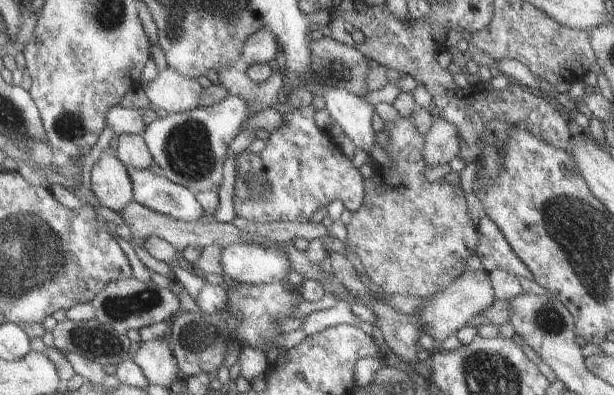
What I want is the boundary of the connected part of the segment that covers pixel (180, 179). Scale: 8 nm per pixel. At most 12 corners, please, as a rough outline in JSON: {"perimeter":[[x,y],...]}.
{"perimeter":[[249,104],[157,117],[141,135],[167,180],[217,194]]}

